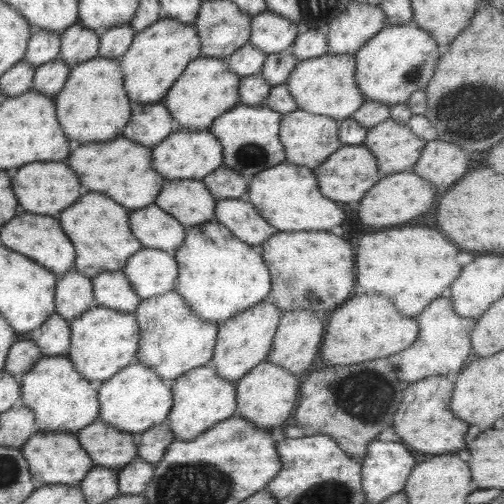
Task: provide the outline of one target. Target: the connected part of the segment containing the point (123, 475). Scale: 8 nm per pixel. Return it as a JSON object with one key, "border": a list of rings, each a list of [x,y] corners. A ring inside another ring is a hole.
{"border":[[[136,457],[118,470],[118,489],[122,495],[140,495],[148,487],[155,471],[155,465]]]}

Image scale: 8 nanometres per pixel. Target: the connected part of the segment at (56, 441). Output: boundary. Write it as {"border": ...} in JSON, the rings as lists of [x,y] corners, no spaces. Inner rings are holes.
{"border":[[[63,432],[44,433],[32,435],[24,446],[20,448],[24,458],[28,461],[30,474],[38,486],[62,485],[74,486],[83,480],[95,464],[89,454],[82,448],[76,434]]]}

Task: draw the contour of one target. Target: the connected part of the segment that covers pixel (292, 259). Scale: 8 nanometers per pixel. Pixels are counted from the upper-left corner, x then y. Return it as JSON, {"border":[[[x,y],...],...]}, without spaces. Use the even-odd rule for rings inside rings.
{"border":[[[277,231],[263,242],[259,250],[271,274],[271,289],[264,297],[264,302],[275,304],[283,312],[298,309],[318,312],[318,310],[334,310],[350,298],[354,288],[354,252],[350,242],[342,240],[340,236],[320,231],[312,233]]]}

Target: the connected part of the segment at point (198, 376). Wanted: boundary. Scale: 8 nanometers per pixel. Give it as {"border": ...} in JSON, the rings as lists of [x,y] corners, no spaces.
{"border":[[[208,364],[185,372],[173,382],[173,405],[166,417],[176,441],[191,441],[218,422],[234,417],[237,409],[235,384],[218,378],[216,369]]]}

